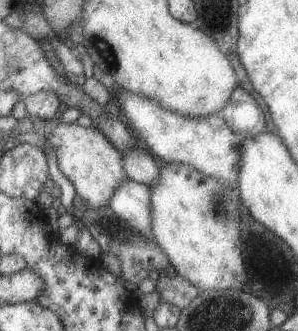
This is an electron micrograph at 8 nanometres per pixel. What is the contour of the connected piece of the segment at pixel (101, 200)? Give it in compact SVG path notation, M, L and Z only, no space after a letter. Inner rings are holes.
M76 122L50 123L50 126L42 132L55 151L58 169L73 185L83 207L90 207L90 209L109 207L108 202L114 195L116 187L128 177L122 167L121 153L106 139L106 136L91 125L82 127Z

